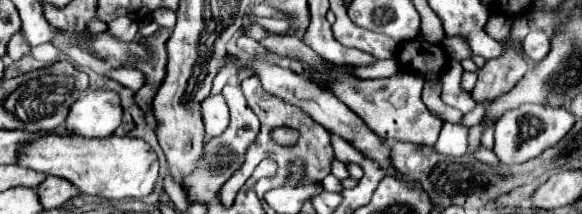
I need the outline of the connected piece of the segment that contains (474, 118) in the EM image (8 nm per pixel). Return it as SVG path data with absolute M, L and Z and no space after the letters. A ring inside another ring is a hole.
M493 101L479 103L471 113L465 114L459 123L465 125L467 128L473 127L473 125L479 125L479 123L481 123L481 119L483 119L483 115L485 115L485 111L487 111L487 107L489 107L491 103L493 103ZM469 123L473 123L473 125L469 125Z

